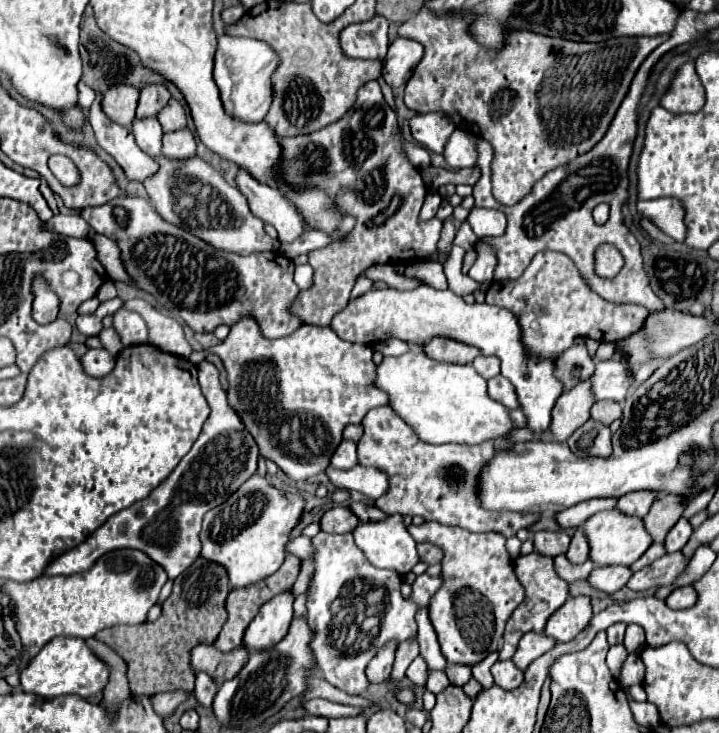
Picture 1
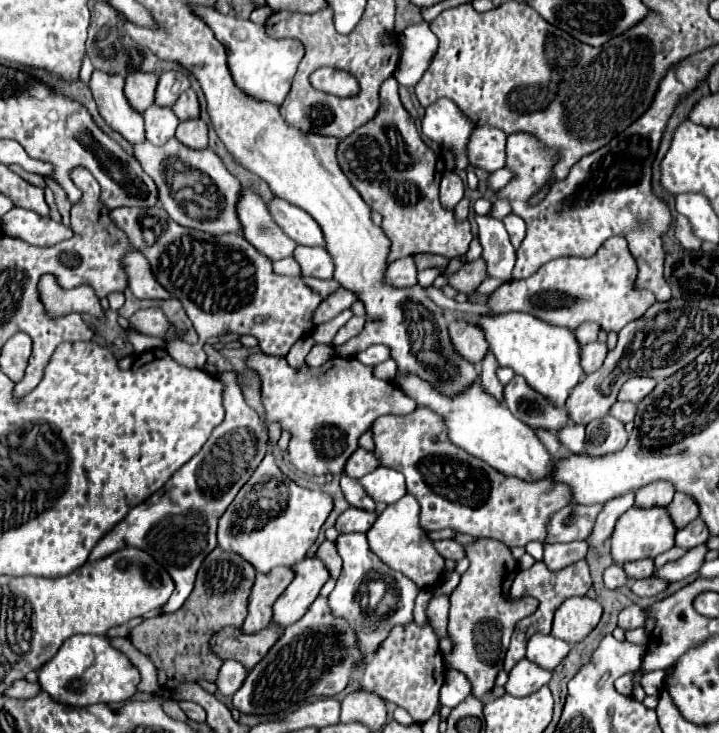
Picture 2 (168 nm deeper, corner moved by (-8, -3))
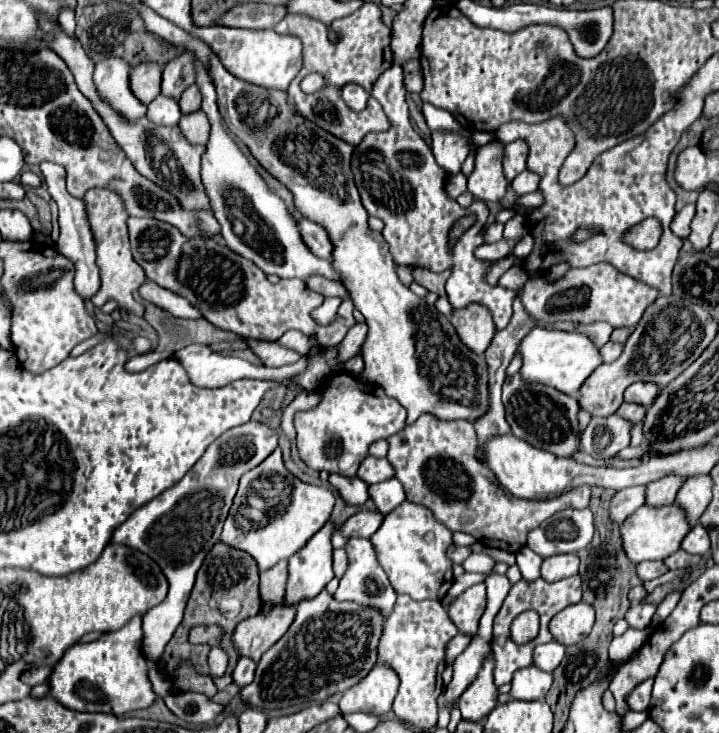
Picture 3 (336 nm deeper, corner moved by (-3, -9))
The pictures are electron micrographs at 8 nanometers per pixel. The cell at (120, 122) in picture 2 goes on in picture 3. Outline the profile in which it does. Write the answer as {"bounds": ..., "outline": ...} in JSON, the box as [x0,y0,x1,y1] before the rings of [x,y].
{"bounds":[94,59,146,119],"outline":[[[104,59],[94,69],[94,85],[102,99],[108,99],[108,105],[124,119],[142,119],[146,115],[146,105],[142,105],[128,87],[130,67],[122,59]]]}

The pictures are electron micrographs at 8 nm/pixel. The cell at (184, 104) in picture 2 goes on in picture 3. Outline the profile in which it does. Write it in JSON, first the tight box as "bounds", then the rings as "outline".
{"bounds":[178,85,200,115],"outline":[[[196,85],[188,87],[188,89],[182,93],[182,97],[178,99],[178,103],[180,103],[182,115],[184,115],[184,113],[194,113],[194,111],[198,111],[198,109],[200,109],[200,91],[198,91],[198,87],[196,87]]]}

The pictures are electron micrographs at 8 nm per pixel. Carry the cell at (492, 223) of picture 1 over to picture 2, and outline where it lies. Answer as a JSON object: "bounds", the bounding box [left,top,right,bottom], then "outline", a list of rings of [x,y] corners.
{"bounds":[503,213,525,249],"outline":[[[510,213],[503,219],[503,223],[505,223],[507,233],[509,233],[509,237],[511,237],[511,245],[513,245],[515,249],[519,249],[523,237],[525,237],[525,221],[523,221],[519,215]]]}

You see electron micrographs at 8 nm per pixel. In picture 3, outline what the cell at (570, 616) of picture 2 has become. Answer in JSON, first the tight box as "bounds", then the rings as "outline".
{"bounds":[550,601,596,647],"outline":[[[580,601],[576,605],[568,605],[550,621],[550,633],[558,643],[570,647],[580,643],[580,639],[584,639],[584,635],[592,631],[594,619],[596,617],[594,617],[592,605]]]}

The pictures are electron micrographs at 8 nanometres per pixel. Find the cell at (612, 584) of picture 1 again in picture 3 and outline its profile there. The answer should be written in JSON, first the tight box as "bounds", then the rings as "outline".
{"bounds":[636,561,668,581],"outline":[[[642,561],[636,565],[636,573],[642,581],[652,581],[660,575],[664,575],[668,571],[668,567],[664,565],[664,561]]]}

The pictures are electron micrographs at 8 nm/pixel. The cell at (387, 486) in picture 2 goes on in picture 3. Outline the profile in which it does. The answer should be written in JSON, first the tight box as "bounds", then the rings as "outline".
{"bounds":[368,477,406,515],"outline":[[[392,477],[388,481],[382,481],[382,483],[376,483],[376,485],[370,485],[368,495],[374,501],[376,509],[384,515],[390,513],[392,509],[396,509],[406,499],[402,483],[396,477]]]}

